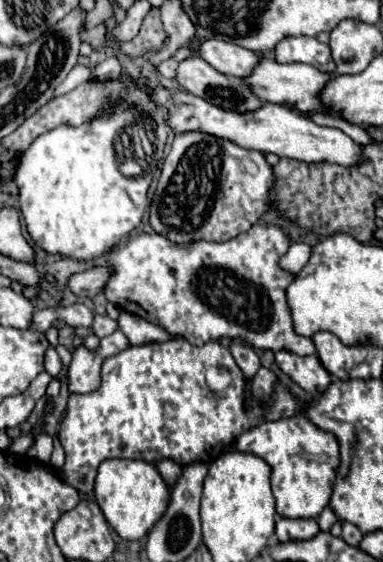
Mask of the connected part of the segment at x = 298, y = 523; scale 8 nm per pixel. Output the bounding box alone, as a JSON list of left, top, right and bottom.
[276,516,320,542]

